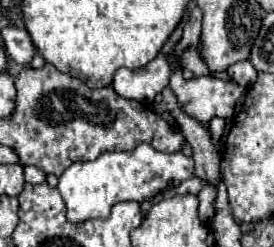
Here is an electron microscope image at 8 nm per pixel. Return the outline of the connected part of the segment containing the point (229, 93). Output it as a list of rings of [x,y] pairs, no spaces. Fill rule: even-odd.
[[[172,69],[172,77],[170,77],[170,87],[174,91],[174,95],[178,97],[178,103],[182,105],[182,109],[192,115],[194,119],[202,121],[204,125],[208,125],[208,121],[212,117],[228,117],[234,119],[236,113],[240,113],[240,109],[244,109],[244,97],[246,97],[246,87],[232,83],[232,81],[222,81],[216,77],[194,77],[192,81],[186,81],[182,77],[180,69]]]

